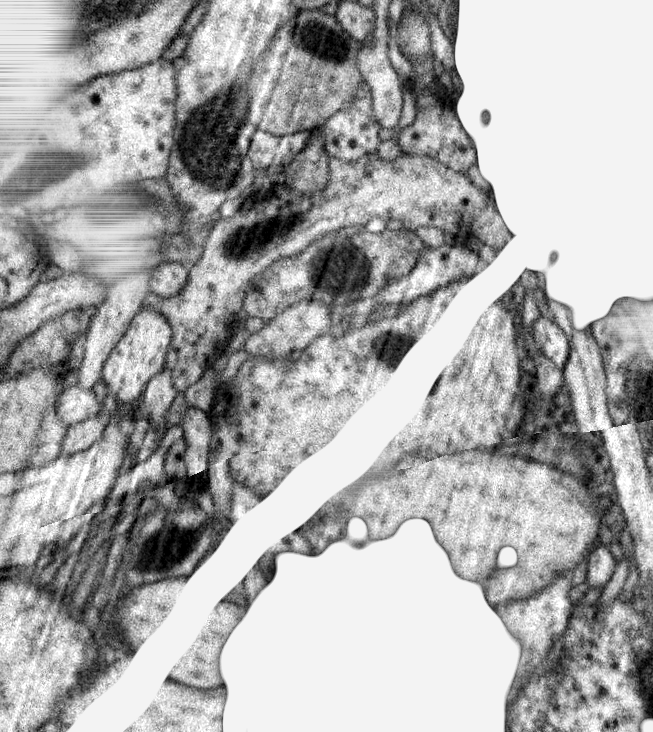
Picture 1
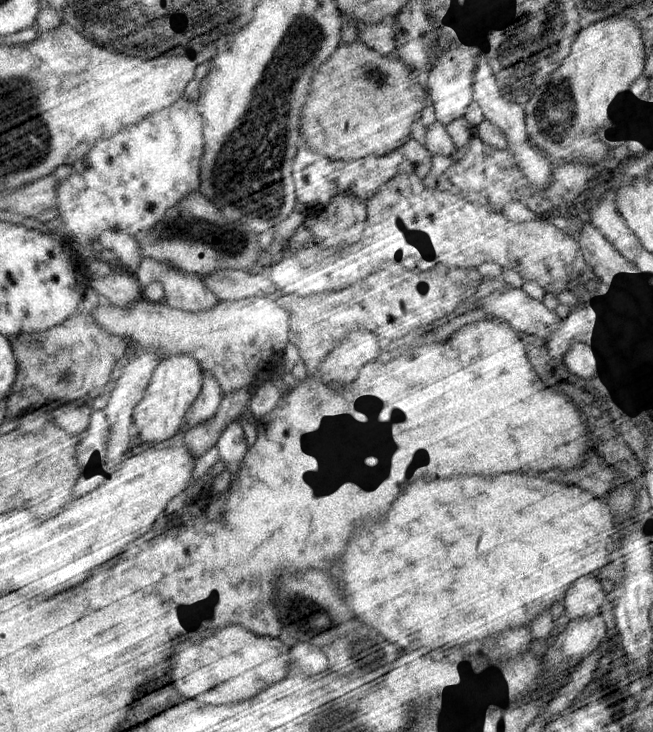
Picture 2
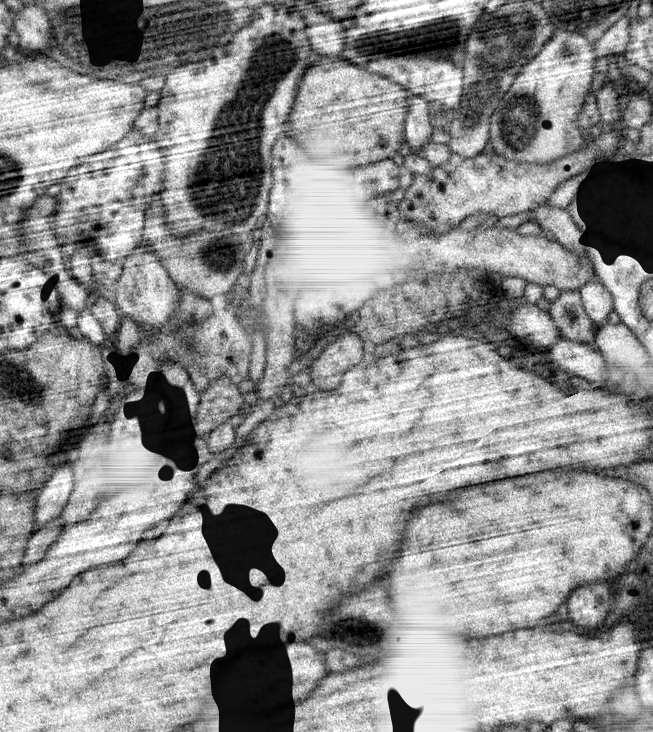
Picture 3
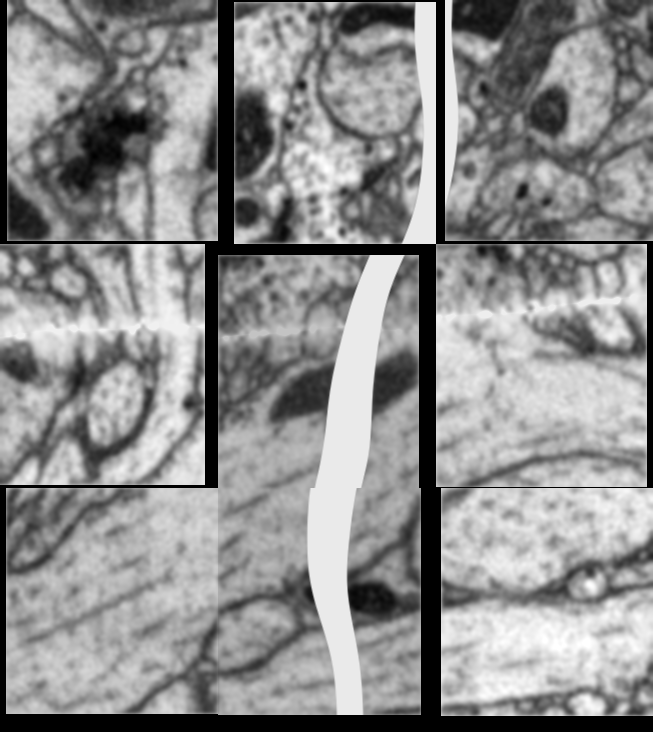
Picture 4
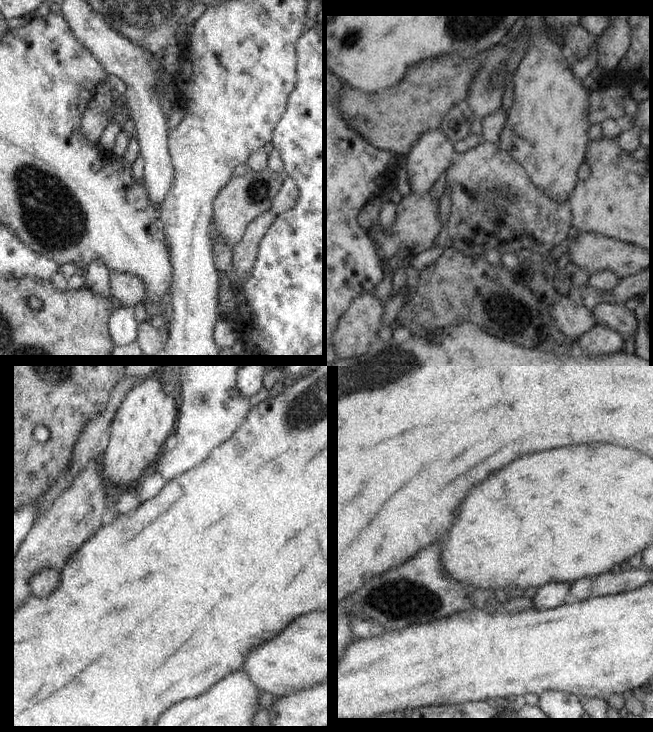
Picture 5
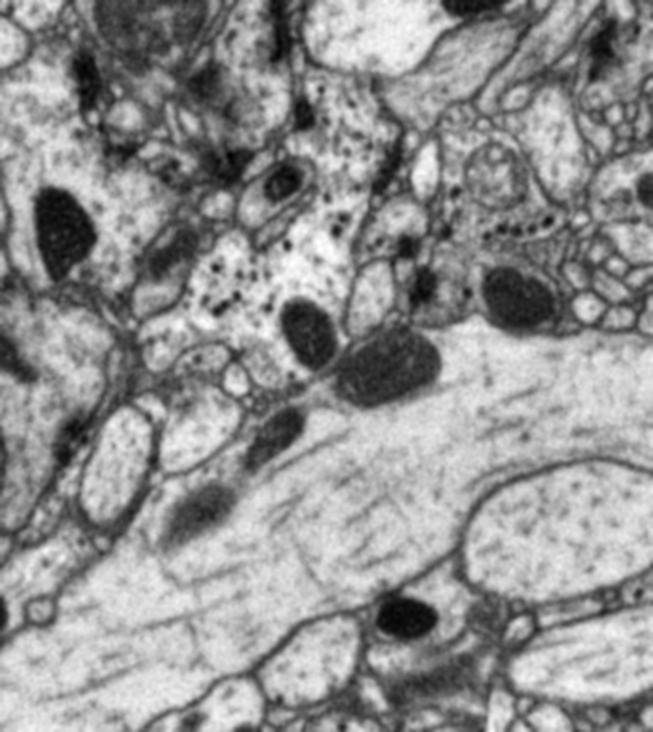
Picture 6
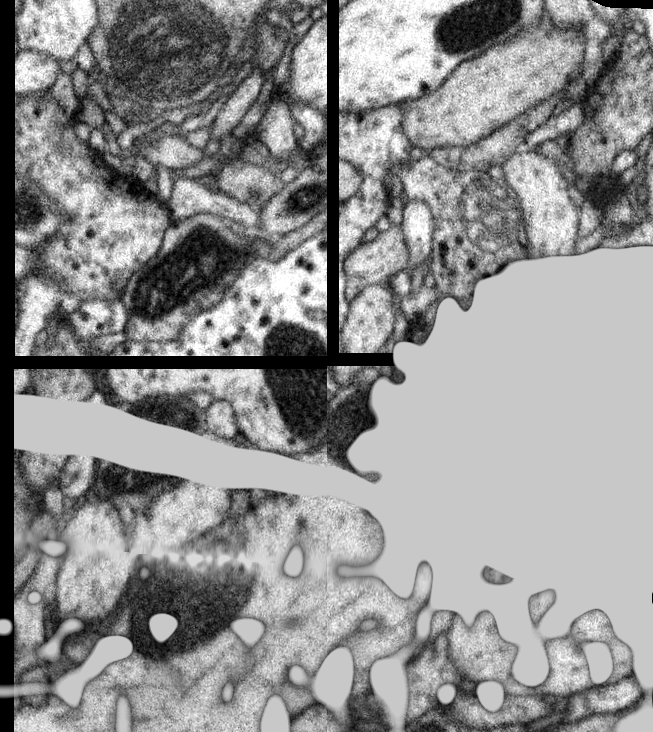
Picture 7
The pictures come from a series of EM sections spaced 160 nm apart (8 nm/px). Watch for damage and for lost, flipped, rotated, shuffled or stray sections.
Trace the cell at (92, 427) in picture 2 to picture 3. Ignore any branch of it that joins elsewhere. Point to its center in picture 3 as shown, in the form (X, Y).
(50, 502)

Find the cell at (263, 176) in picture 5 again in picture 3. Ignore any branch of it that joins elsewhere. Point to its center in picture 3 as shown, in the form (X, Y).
(205, 263)

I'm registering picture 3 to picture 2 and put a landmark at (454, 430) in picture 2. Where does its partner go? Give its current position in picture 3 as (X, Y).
(436, 436)

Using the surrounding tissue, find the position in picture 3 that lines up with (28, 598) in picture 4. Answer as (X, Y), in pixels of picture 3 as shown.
(24, 664)

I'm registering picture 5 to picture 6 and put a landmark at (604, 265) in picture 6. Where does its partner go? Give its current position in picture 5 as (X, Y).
(599, 281)

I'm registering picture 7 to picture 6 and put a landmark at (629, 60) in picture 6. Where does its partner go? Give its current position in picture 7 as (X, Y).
(632, 115)

